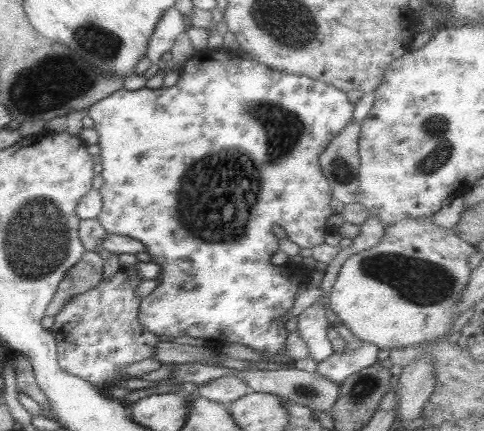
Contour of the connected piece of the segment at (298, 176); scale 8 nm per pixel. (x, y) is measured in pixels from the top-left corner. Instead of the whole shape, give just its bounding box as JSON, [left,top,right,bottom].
[85,49,353,357]

